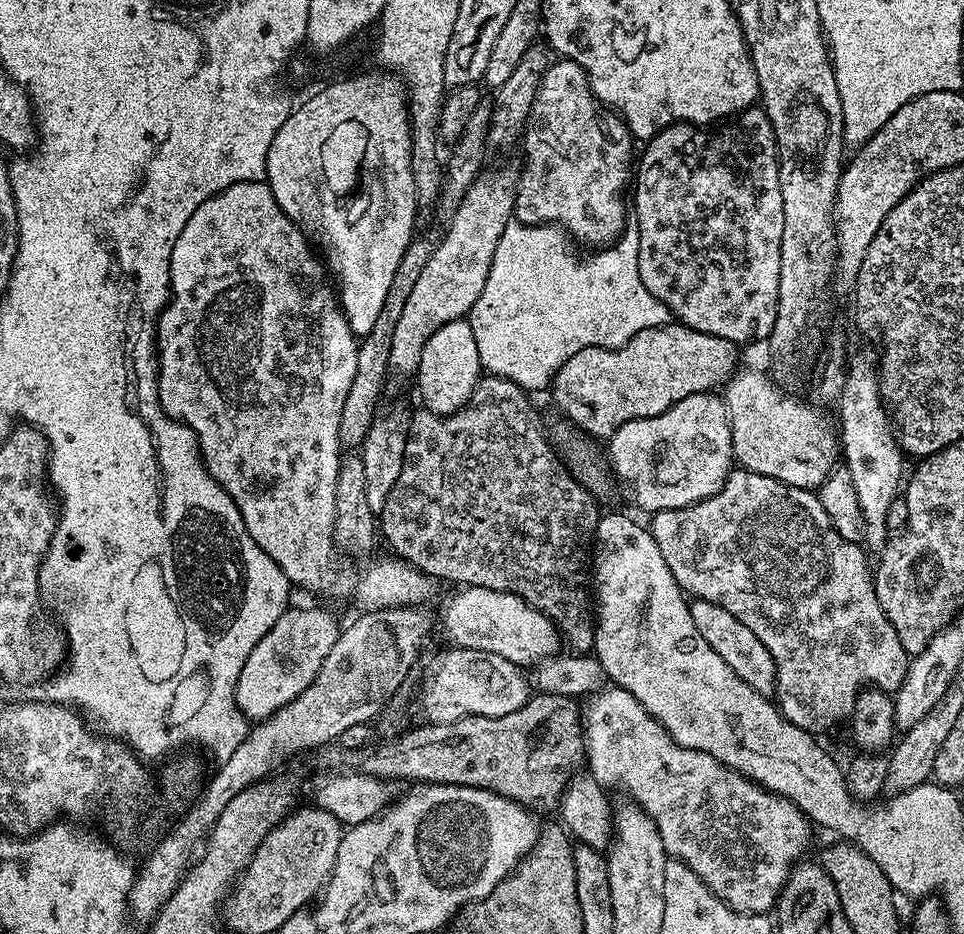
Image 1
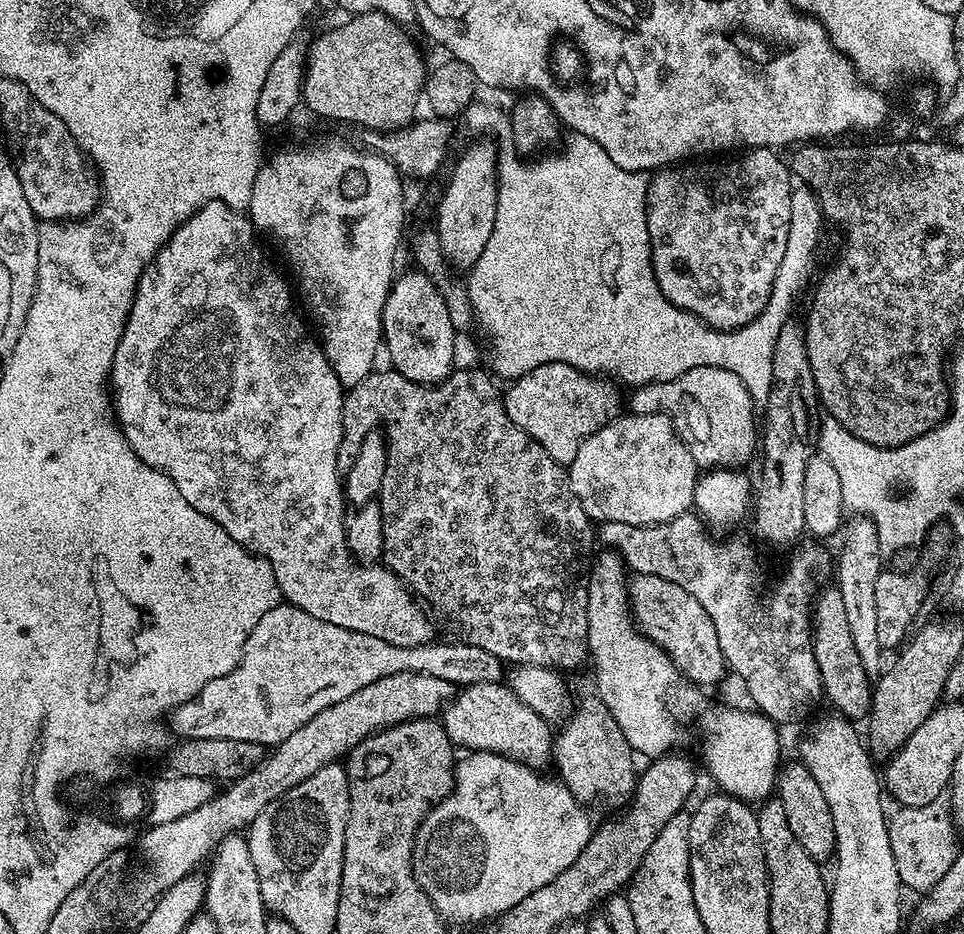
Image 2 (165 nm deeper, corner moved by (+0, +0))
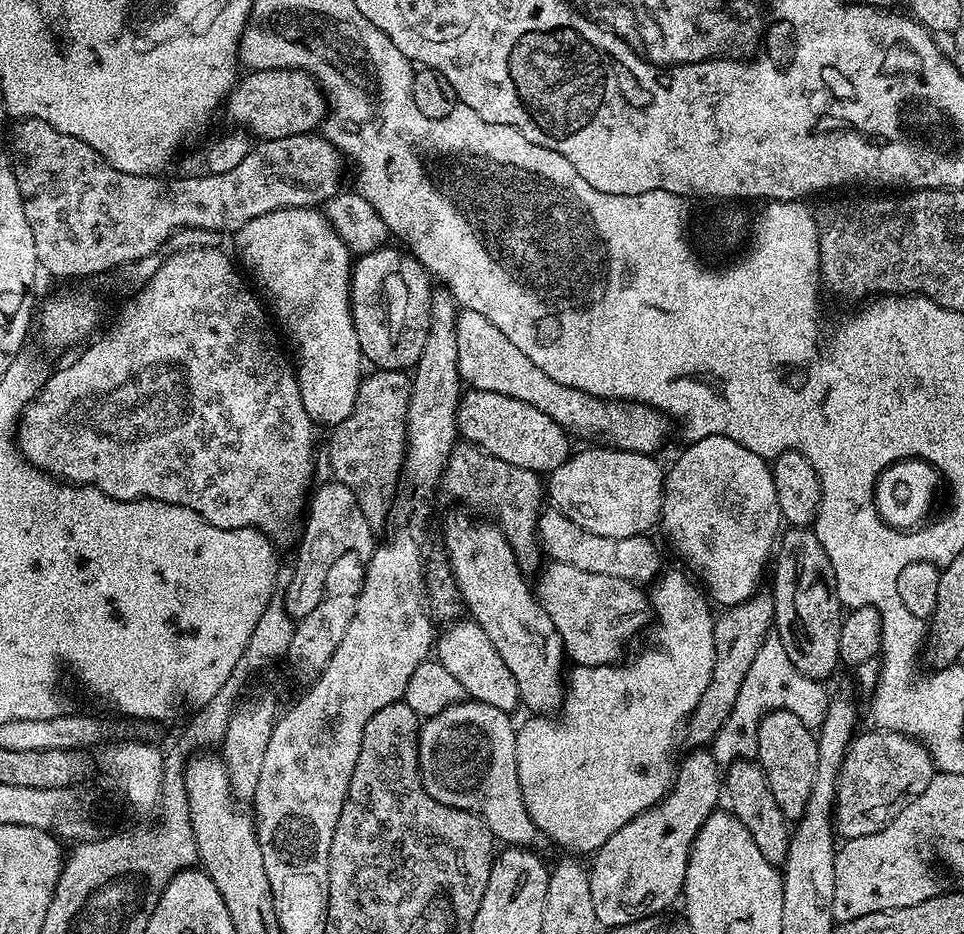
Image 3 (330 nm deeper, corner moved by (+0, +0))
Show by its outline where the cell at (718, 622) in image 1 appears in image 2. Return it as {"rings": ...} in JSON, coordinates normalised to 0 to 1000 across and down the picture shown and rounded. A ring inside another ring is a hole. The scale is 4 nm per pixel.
{"rings":[[[657,616],[654,621],[654,654],[663,676],[689,695],[698,711],[719,729],[734,733],[750,726],[753,710],[745,675],[741,675],[737,657],[728,653],[728,645],[724,645],[716,632],[686,617]]]}

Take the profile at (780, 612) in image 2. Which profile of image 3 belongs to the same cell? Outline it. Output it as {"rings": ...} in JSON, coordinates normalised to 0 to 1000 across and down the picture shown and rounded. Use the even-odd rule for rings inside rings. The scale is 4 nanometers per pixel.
{"rings":[[[574,542],[561,547],[557,559],[558,581],[565,592],[573,594],[578,604],[600,606],[600,610],[612,610],[612,615],[633,615],[637,619],[657,623],[675,623],[686,616],[685,591],[671,577],[671,573],[651,576],[631,576],[600,563]]]}

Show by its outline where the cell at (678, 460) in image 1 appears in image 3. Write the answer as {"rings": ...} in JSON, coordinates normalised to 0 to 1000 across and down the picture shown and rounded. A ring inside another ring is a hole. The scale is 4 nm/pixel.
{"rings":[[[621,478],[622,480],[610,480],[600,485],[598,483],[589,490],[589,493],[574,504],[566,516],[566,527],[570,536],[574,540],[574,543],[580,545],[585,552],[591,555],[593,559],[599,559],[600,563],[604,563],[605,566],[612,567],[613,571],[622,572],[624,575],[631,576],[651,576],[656,574],[667,573],[671,571],[677,562],[680,563],[684,560],[686,537],[689,535],[689,501],[679,494],[680,490],[673,485],[667,484],[654,484],[638,481],[634,478]]]}

